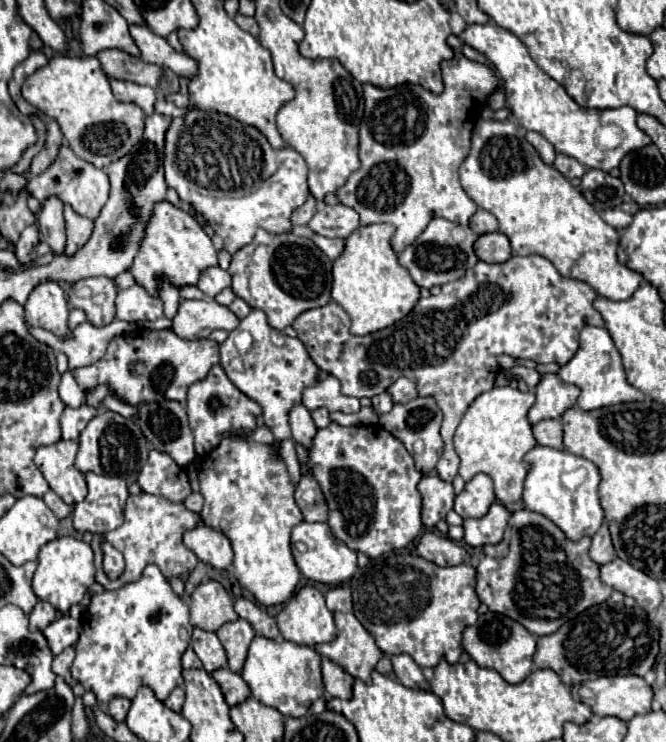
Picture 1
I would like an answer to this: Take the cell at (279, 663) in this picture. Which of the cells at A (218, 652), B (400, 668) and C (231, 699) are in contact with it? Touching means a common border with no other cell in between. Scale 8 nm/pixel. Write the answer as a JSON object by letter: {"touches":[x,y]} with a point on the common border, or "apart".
{"A":"apart","B":"apart","C":{"touches":[246,683]}}

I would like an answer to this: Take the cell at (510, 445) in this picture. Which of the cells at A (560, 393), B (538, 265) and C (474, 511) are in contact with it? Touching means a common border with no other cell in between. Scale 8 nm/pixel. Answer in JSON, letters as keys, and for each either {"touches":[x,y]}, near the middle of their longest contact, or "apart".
{"A":{"touches":[529,409]},"B":{"touches":[459,423]},"C":{"touches":[491,481]}}

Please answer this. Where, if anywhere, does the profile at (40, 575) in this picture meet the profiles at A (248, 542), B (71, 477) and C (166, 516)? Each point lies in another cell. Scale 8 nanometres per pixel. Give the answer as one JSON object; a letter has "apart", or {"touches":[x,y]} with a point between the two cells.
{"A":"apart","B":"apart","C":{"touches":[93,560]}}

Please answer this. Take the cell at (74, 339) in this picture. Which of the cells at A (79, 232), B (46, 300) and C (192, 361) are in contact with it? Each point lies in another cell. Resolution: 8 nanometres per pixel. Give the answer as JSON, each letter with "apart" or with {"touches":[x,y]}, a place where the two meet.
{"A":"apart","B":{"touches":[51,331]},"C":{"touches":[105,350]}}

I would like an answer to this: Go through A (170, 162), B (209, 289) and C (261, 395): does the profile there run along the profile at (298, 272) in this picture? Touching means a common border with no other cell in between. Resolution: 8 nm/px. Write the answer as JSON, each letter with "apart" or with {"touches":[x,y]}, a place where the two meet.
{"A":{"touches":[256,233]},"B":{"touches":[230,277]},"C":{"touches":[266,318]}}

